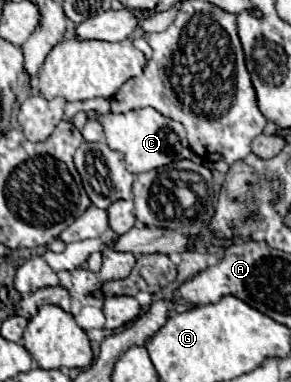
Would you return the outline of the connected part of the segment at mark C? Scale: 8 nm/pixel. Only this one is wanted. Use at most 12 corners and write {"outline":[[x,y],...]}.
{"outline":[[154,107],[100,117],[134,175],[190,159],[182,123]]}

